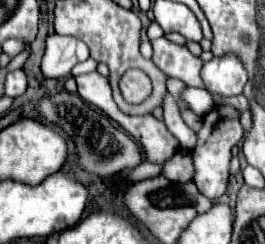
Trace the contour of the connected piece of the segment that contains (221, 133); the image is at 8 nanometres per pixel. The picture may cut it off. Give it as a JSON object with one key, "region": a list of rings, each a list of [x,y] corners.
{"region":[[[231,115],[229,119],[219,117],[219,121],[213,127],[213,133],[207,137],[205,131],[199,131],[199,141],[195,151],[191,151],[195,161],[195,185],[201,189],[201,193],[209,199],[219,199],[227,191],[227,179],[229,179],[229,161],[231,161],[231,149],[241,141],[243,129],[239,123],[239,115]]]}

